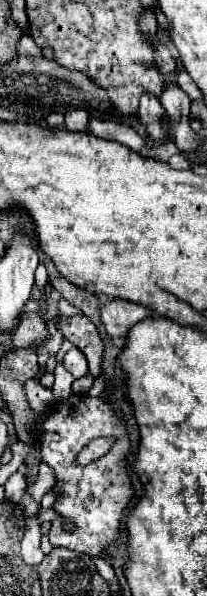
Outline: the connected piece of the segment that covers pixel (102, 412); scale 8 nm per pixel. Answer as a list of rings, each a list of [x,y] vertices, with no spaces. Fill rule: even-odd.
[[[72,394],[68,402],[58,404],[38,426],[38,440],[42,450],[42,462],[54,468],[56,484],[60,492],[54,502],[58,518],[52,522],[50,542],[52,546],[84,552],[84,554],[102,554],[118,538],[118,524],[122,512],[128,506],[134,490],[126,472],[126,454],[130,450],[130,440],[126,426],[114,416],[112,408],[102,398],[90,398],[86,394]],[[94,438],[116,438],[114,446],[102,458],[80,466],[76,456],[86,448]],[[64,522],[74,524],[74,532],[64,530]]]

